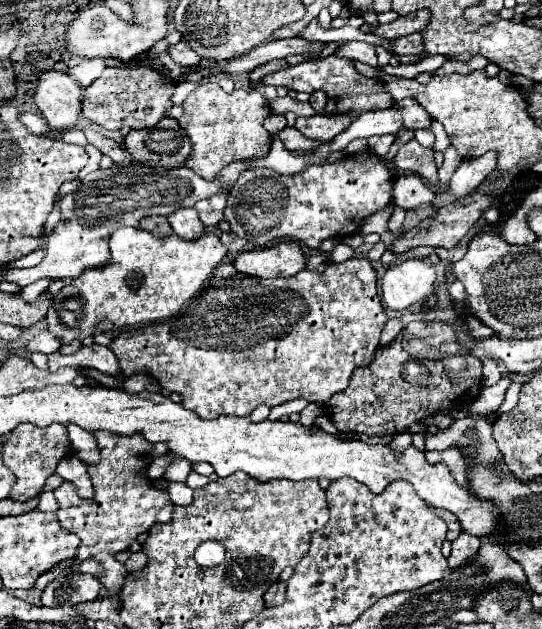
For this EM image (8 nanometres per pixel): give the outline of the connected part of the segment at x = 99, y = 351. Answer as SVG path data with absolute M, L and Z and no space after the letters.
M94 344L90 348L82 346L76 354L72 356L64 356L64 354L50 354L48 356L48 366L50 370L58 370L62 366L86 366L86 368L96 368L104 374L110 374L118 380L124 380L124 376L120 374L120 366L118 366L118 358L114 356L114 352L108 346L100 346Z

